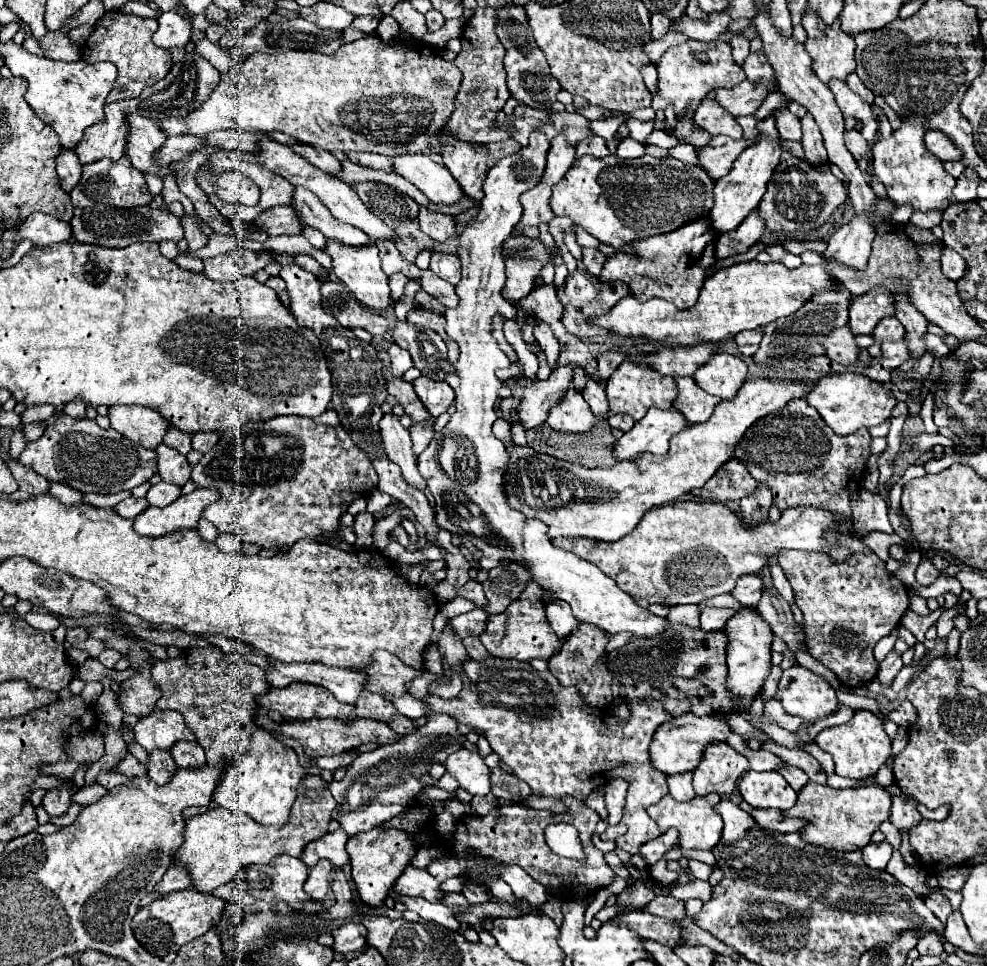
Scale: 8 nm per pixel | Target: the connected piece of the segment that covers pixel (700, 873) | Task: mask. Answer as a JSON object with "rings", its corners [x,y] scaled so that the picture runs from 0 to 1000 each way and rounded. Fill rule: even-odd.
{"rings":[[[698,890],[697,898],[700,900],[703,907],[709,911],[717,911],[718,905],[720,904],[719,901],[721,901],[721,899],[718,899],[718,895],[706,890]]]}

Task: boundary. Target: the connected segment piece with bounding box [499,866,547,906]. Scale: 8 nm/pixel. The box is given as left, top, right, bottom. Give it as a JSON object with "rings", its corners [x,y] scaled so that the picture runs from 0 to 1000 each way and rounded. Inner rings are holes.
{"rings":[[[514,896],[514,899],[506,899],[506,901],[508,901],[508,909],[518,917],[522,928],[536,934],[538,938],[552,936],[552,932],[554,932],[552,919],[546,913],[542,913],[530,899]]]}

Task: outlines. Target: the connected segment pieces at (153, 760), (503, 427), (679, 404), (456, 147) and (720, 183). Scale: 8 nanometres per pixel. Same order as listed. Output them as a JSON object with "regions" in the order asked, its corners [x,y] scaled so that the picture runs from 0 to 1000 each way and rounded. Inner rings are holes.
{"regions":[[[[155,776],[151,781],[151,787],[149,787],[149,801],[155,810],[161,810],[163,814],[171,810],[171,805],[175,803],[175,799],[179,797],[175,785],[173,785],[173,778],[171,776]]],[[[506,433],[506,435],[499,439],[499,449],[502,449],[508,458],[520,458],[520,453],[518,453],[518,439],[514,439],[510,433]]],[[[698,389],[684,391],[684,395],[686,395],[686,402],[688,402],[688,410],[686,410],[682,422],[686,427],[692,427],[694,437],[698,441],[702,441],[702,439],[710,439],[710,437],[718,435],[720,429],[722,429],[722,422],[730,414],[724,414],[724,410],[708,404],[704,393],[698,391]]],[[[447,135],[445,141],[435,143],[435,153],[449,161],[449,170],[455,174],[457,182],[465,188],[469,201],[473,205],[487,207],[489,205],[489,186],[491,186],[493,178],[497,176],[497,172],[502,168],[506,168],[508,164],[522,159],[528,153],[528,149],[524,145],[510,145],[504,149],[481,149],[481,147],[477,149],[477,147],[469,147],[469,145],[461,145],[457,141],[451,141],[451,135]]],[[[781,122],[771,124],[767,128],[767,135],[771,139],[771,145],[765,151],[757,153],[753,157],[753,161],[749,161],[749,166],[743,170],[743,174],[737,182],[733,182],[724,188],[724,215],[720,217],[720,226],[718,226],[720,228],[720,238],[716,238],[712,244],[702,248],[702,257],[700,257],[700,269],[702,271],[710,267],[712,259],[716,257],[718,251],[724,251],[735,240],[747,238],[747,234],[759,224],[759,219],[769,211],[769,207],[773,205],[773,201],[777,197],[777,188],[779,188],[783,176],[787,174],[789,161],[791,161],[793,155],[789,153],[789,149],[785,149],[785,145],[789,145],[785,124],[781,124]]]]}

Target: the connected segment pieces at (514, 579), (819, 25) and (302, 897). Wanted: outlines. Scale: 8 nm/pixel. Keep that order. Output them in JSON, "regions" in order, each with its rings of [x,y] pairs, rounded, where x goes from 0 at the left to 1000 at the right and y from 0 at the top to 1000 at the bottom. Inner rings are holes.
{"regions":[[[[526,584],[516,586],[502,586],[495,590],[495,598],[489,602],[489,613],[493,619],[493,625],[489,631],[493,636],[506,636],[530,613],[530,609],[538,602],[538,592],[534,588],[526,588]]],[[[818,8],[814,23],[818,31],[816,52],[824,62],[824,72],[834,87],[842,81],[856,83],[866,72],[866,41],[852,31],[852,23],[836,25],[824,8]]],[[[281,886],[279,890],[275,890],[273,894],[266,894],[266,896],[250,896],[250,899],[244,899],[240,903],[240,913],[246,917],[246,921],[252,923],[252,928],[256,928],[258,932],[268,932],[273,936],[281,936],[281,934],[289,934],[293,936],[297,942],[307,942],[307,936],[309,934],[317,933],[309,923],[307,923],[307,915],[311,911],[311,903],[313,899],[303,890],[303,888],[297,888],[297,886]]]]}

